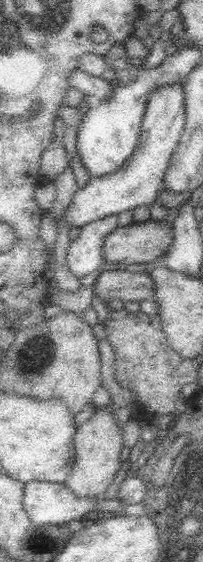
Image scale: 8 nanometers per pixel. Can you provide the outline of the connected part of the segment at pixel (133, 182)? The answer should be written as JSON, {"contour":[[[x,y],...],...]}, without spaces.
{"contour":[[[176,85],[153,92],[142,121],[141,132],[133,154],[114,171],[106,175],[91,175],[85,186],[77,188],[69,204],[62,210],[56,222],[62,220],[67,228],[81,228],[104,216],[119,214],[136,206],[151,204],[161,191],[163,173],[178,143],[185,124],[183,87]]]}

